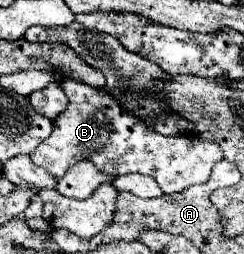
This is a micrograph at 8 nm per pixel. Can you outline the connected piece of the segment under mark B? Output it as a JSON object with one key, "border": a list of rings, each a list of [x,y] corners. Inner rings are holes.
{"border":[[[65,80],[61,84],[69,104],[53,122],[51,136],[37,146],[31,160],[45,168],[51,176],[59,178],[65,170],[85,158],[97,166],[103,174],[123,176],[123,174],[147,174],[157,180],[165,194],[175,194],[193,184],[205,184],[211,176],[213,166],[223,158],[221,148],[213,142],[203,142],[197,134],[183,136],[163,136],[143,120],[127,114],[109,94],[95,90],[75,80]]]}

